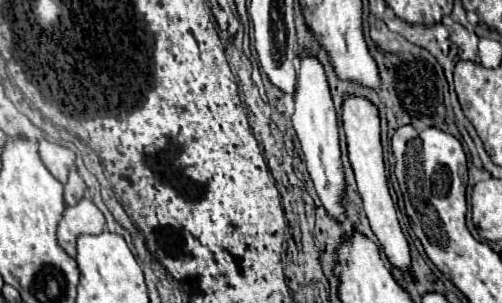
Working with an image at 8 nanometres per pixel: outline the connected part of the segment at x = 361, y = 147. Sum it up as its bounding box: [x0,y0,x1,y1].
[342,98,410,274]

